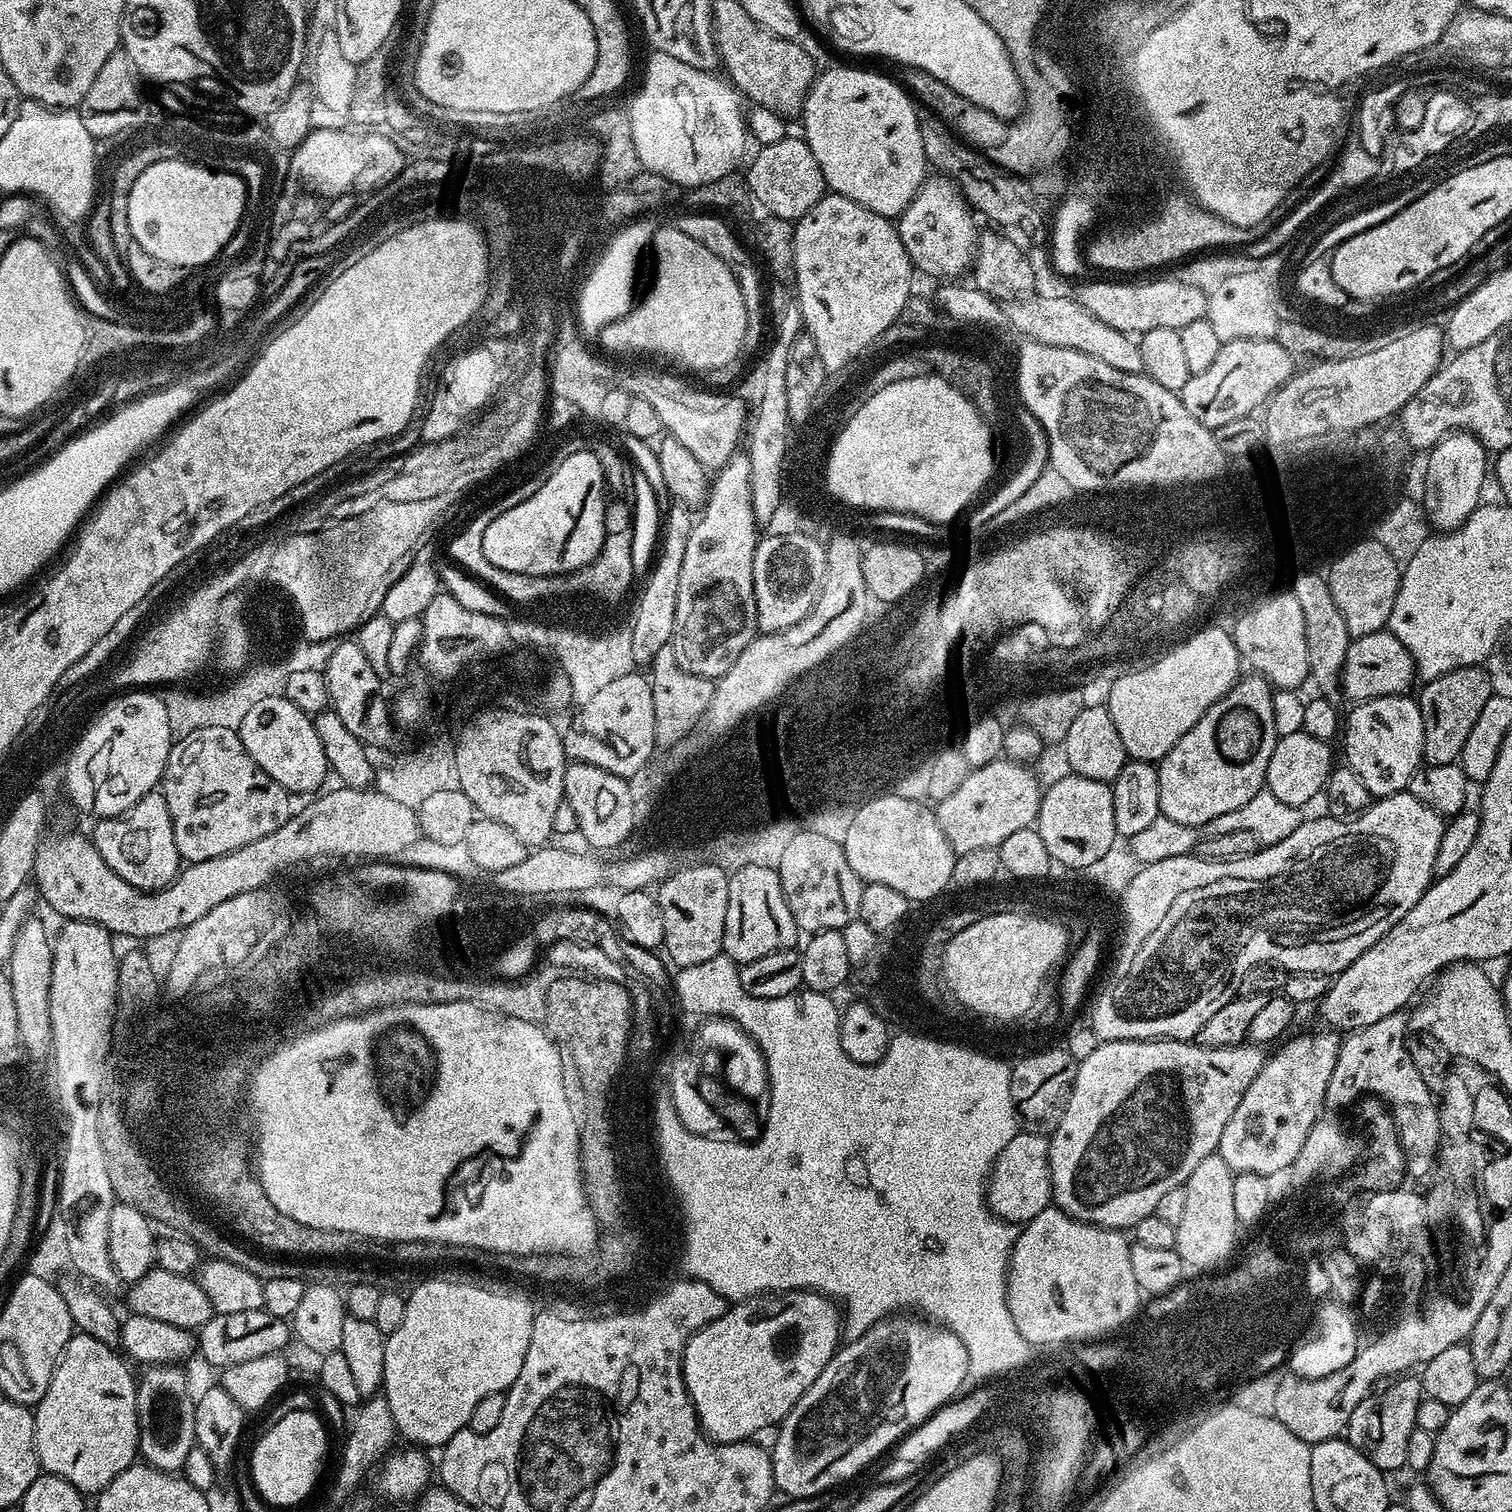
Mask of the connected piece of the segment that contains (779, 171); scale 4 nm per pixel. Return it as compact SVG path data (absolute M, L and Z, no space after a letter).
M786 135L782 142L770 142L755 150L756 157L748 168L746 181L751 199L757 205L760 203L768 216L795 222L826 195L822 166L818 166L818 158L814 158L810 146L799 135Z

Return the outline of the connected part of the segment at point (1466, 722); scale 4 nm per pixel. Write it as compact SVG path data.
M1484 666L1475 668L1456 668L1423 685L1418 703L1422 710L1424 727L1424 764L1446 766L1459 761L1462 746L1466 746L1466 737L1474 727L1474 721L1482 706L1493 696L1490 674Z

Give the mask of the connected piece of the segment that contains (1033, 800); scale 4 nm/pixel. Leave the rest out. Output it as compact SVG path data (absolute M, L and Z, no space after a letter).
M991 760L986 766L971 769L966 782L962 782L950 798L935 805L936 821L942 826L942 834L946 834L946 842L950 842L953 852L999 849L1010 834L1035 825L1036 815L1040 812L1042 784L1036 781L1032 770L1017 760Z

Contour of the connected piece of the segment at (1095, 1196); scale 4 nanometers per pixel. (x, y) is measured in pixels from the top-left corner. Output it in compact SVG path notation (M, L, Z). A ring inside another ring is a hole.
M1106 1040L1090 1054L1090 1058L1079 1061L1076 1066L1076 1077L1070 1094L1070 1102L1066 1106L1066 1114L1062 1114L1062 1122L1058 1122L1056 1131L1051 1133L1048 1141L1048 1165L1052 1179L1052 1198L1055 1207L1062 1209L1075 1220L1084 1220L1088 1224L1097 1224L1103 1228L1117 1230L1135 1229L1142 1218L1153 1215L1159 1200L1170 1190L1183 1188L1190 1178L1190 1173L1202 1162L1202 1158L1213 1155L1219 1149L1222 1130L1226 1130L1226 1122L1230 1122L1230 1114L1242 1102L1242 1094L1250 1086L1250 1082L1264 1065L1266 1052L1261 1045L1245 1042L1234 1046L1218 1046L1209 1048L1207 1044L1186 1040Z

